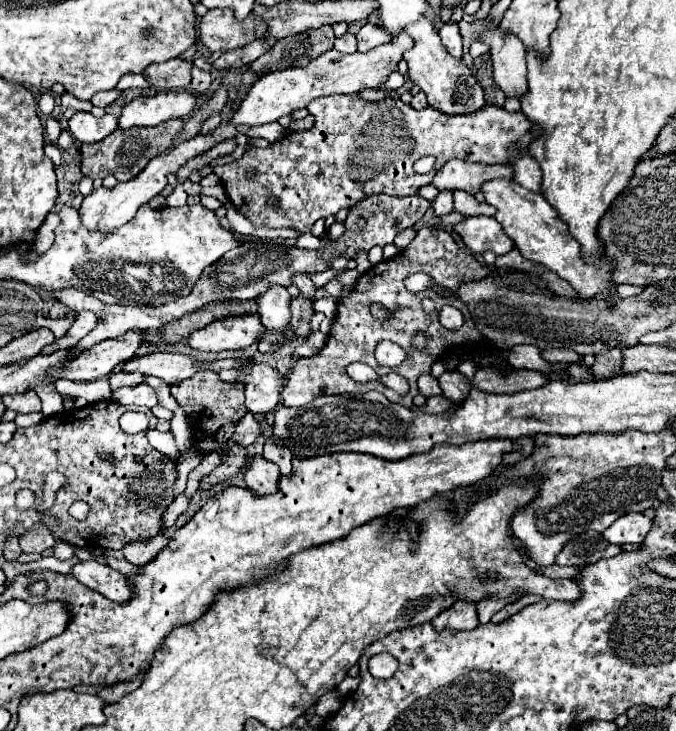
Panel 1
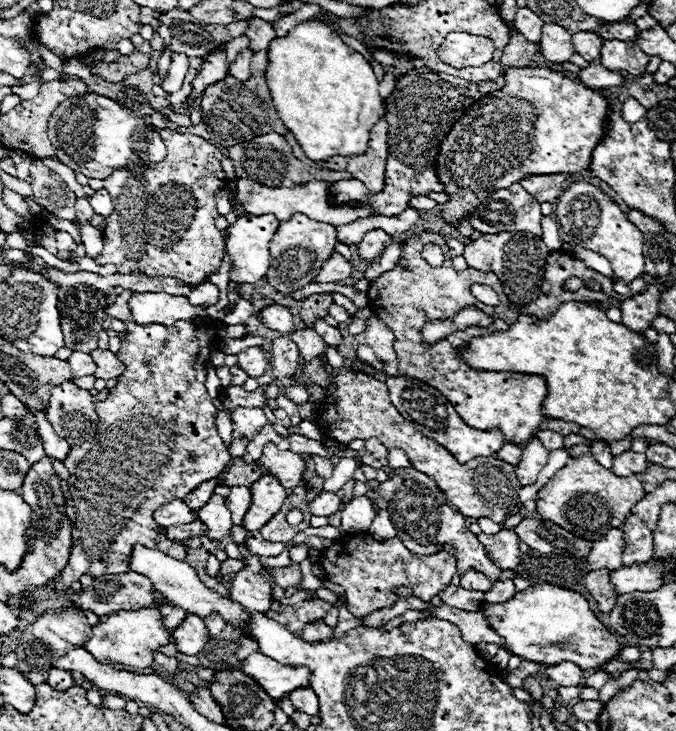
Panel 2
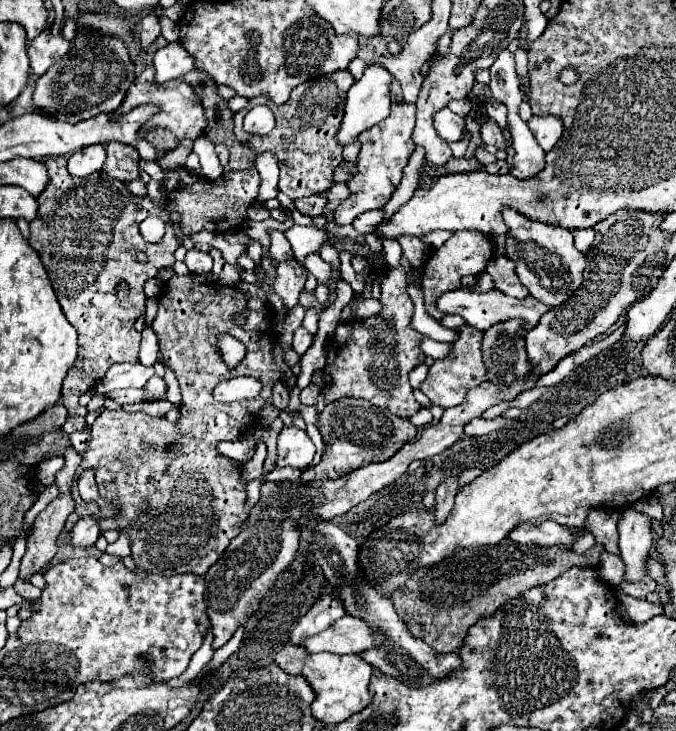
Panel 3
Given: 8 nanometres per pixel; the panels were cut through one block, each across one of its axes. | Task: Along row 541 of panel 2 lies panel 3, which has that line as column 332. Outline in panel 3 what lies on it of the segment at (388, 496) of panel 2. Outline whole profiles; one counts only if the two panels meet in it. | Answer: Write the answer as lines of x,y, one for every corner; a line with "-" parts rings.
340,398
326,404
326,408
318,412
318,428
324,438
322,460
314,468
302,472
302,482
338,478
356,468
362,468
364,464
384,462
392,458
406,442
416,438
416,428
408,420
358,398

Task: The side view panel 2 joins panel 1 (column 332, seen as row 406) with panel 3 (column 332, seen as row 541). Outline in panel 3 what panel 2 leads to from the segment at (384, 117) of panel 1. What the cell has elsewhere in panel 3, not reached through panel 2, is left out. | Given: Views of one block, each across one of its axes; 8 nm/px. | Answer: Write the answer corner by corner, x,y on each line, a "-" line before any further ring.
348,70
332,72
294,88
294,92
290,94
290,100
282,106
268,102
270,110
276,116
276,126
266,136
250,136
242,128
246,112
254,108
254,100
250,100
246,108
234,114
234,134
238,140
242,140
242,144
248,150
252,150
254,154
272,152
278,158
278,164
280,164
278,188
288,198
292,200
306,198
318,192
326,192
332,186
332,170
342,162
342,146
338,144
336,134
344,118
346,92
354,82
356,80

